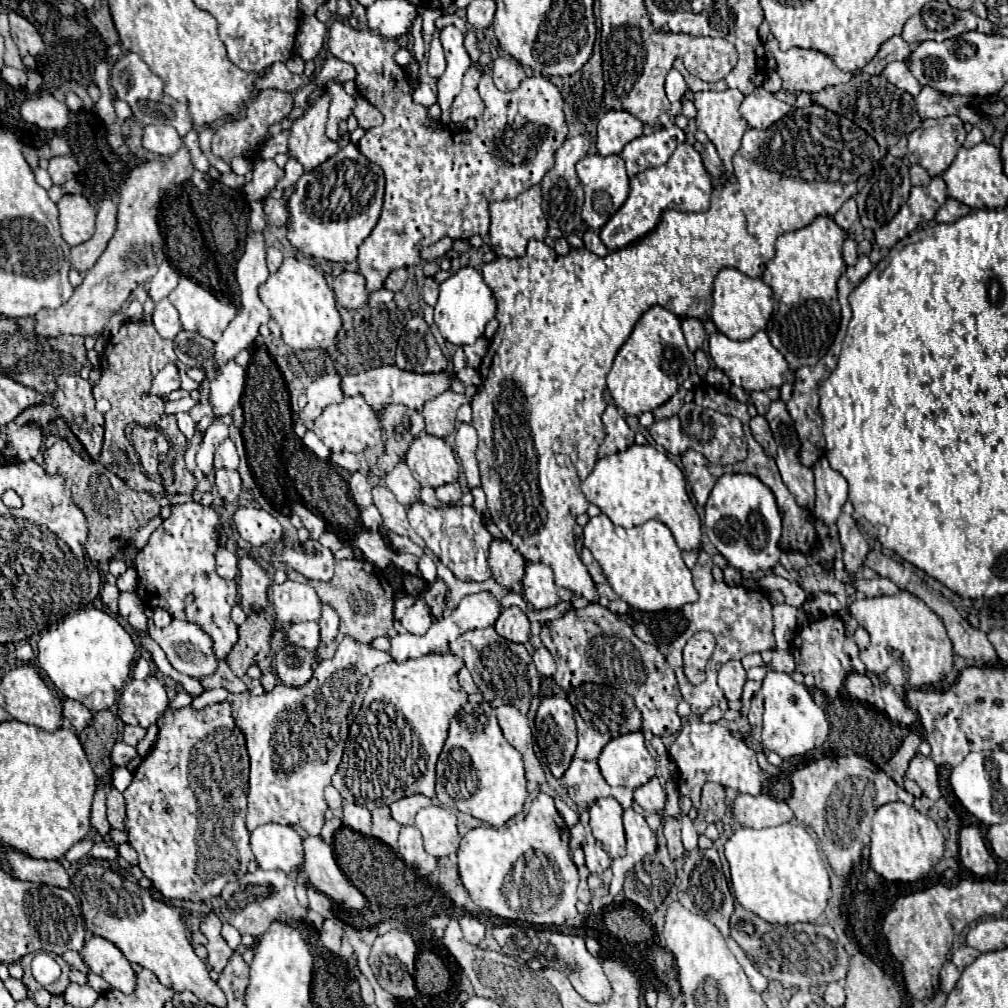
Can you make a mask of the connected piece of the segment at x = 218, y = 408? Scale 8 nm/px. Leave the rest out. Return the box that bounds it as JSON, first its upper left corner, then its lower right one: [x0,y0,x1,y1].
[209,360,245,416]

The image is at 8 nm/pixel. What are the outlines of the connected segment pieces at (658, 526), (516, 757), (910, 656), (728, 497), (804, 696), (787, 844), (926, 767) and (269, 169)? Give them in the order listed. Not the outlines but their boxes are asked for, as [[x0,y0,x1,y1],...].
[[583,514,697,610],[435,702,527,828],[849,590,953,696],[705,474,781,572],[759,670,829,758],[725,822,831,924],[907,754,941,800],[243,160,285,200]]

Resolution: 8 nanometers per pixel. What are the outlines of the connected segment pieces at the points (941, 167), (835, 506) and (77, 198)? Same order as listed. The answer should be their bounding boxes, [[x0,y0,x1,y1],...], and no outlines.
[[909,116,965,176],[813,458,847,527],[59,194,95,246]]

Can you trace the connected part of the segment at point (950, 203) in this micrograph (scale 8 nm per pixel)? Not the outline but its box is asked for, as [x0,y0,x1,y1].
[935,198,971,222]

